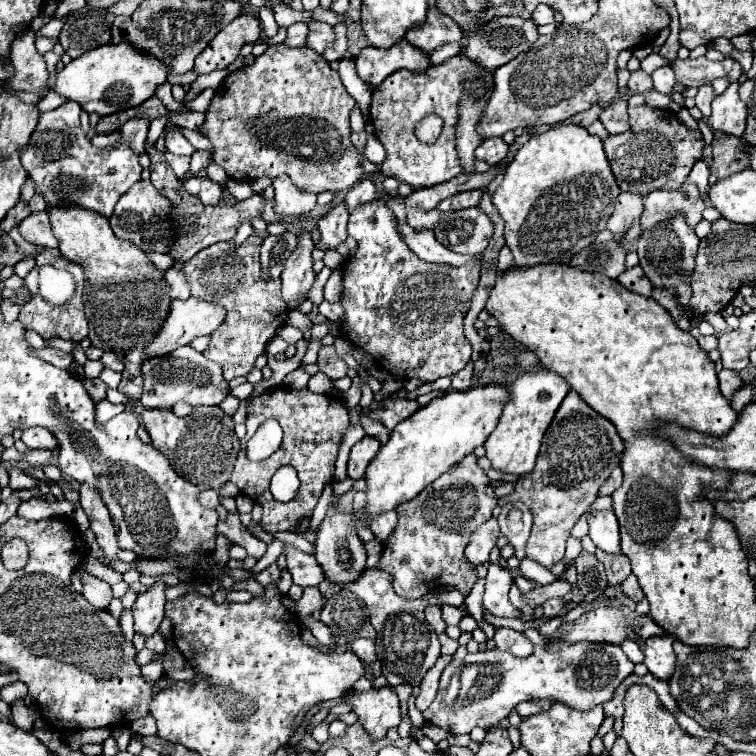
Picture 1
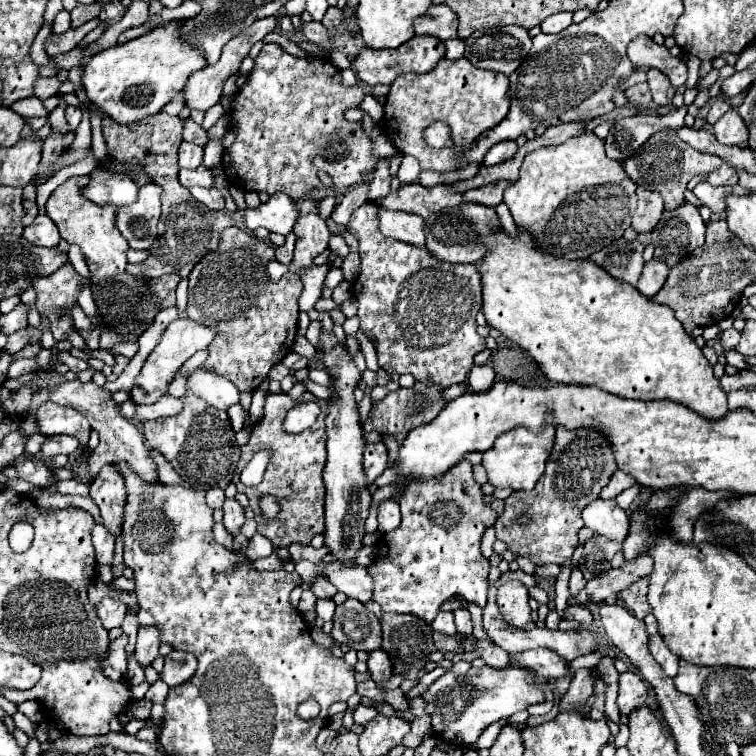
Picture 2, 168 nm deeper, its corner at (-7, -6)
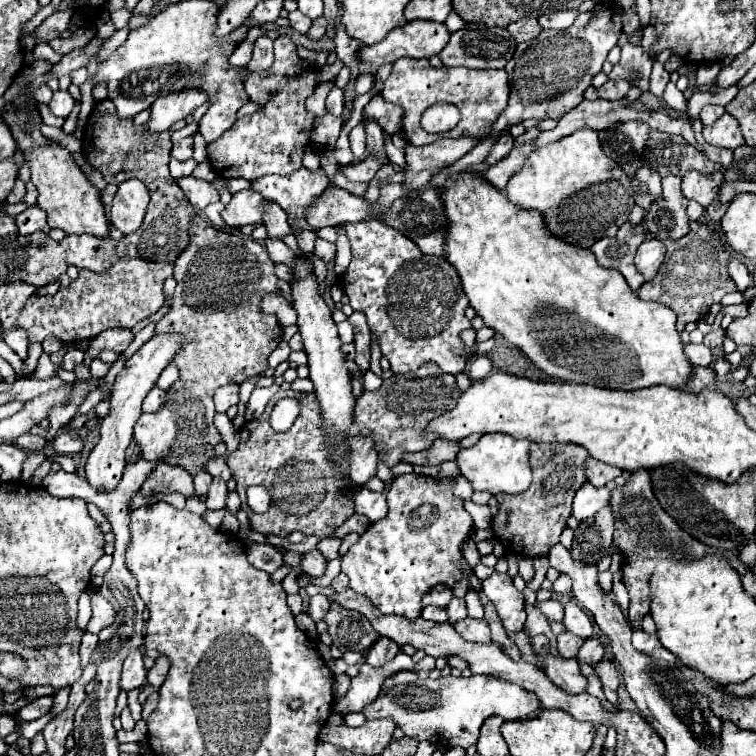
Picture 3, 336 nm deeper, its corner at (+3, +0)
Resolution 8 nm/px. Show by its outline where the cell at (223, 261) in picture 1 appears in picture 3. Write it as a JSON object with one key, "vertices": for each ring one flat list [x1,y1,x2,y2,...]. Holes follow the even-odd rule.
{"vertices":[[193,217,189,233,193,241,175,261,173,277,177,279,177,289,173,293,173,305,155,327,155,333,177,331,187,339,185,347,173,359,181,375,169,387,163,407,157,413,143,413,137,419,133,437,141,447,143,459,147,461,161,459,163,463,179,465,189,475,193,475,197,471,205,471,207,461,215,457,215,445,221,443,221,435,215,429,213,421,216,413,213,407,213,391,221,385,241,384,263,373,267,369,267,357,281,341,277,317,261,313,261,297,269,293,279,293,281,289,277,285,279,279,275,275,275,265,271,267,271,259,267,255,263,241,259,243,251,237,233,235,229,231,217,229,205,217]]}

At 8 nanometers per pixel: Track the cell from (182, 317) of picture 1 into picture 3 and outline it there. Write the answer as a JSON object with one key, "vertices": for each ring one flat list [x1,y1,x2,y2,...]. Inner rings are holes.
{"vertices":[[159,333,153,335,147,343,141,345,141,349,127,361,125,369,117,375,113,383,113,393,111,393,111,413,103,419,101,423,101,439,89,453,89,459,85,463,85,475,89,485,101,491,113,489,123,475,125,469,125,457,127,457,127,447,133,437,133,425,141,415,141,403,145,395,155,387,161,371,167,367,167,363,173,361,175,353,185,345,185,339,177,333]]}

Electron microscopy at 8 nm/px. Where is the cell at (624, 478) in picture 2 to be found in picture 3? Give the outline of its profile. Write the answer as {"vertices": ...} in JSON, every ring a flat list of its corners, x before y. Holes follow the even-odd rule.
{"vertices":[[593,457,587,459,587,479,591,485,595,487,605,487,609,481,613,481,615,477,621,475,621,469,617,467,611,467,611,465,605,465]]}

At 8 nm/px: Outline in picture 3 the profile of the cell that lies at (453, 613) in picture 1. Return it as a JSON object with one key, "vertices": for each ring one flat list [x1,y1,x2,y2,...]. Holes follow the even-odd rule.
{"vertices":[[451,599,451,603,447,605,447,615,449,615,449,623,457,623,457,621,463,621,467,617,467,607,465,607,465,601,463,599]]}

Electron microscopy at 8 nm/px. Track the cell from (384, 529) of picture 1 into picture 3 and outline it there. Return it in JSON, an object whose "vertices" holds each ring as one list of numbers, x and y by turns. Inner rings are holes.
{"vertices":[[365,487,355,493,353,501,355,501,355,511,365,515,371,523,383,519,389,511,387,501,385,501,385,493,375,493,375,491,369,491]]}

